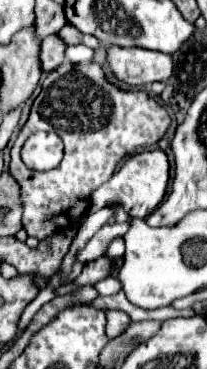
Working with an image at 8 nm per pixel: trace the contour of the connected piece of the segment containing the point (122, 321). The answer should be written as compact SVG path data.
M107 310L105 316L107 316L107 336L109 338L119 336L131 322L131 318L121 310Z

